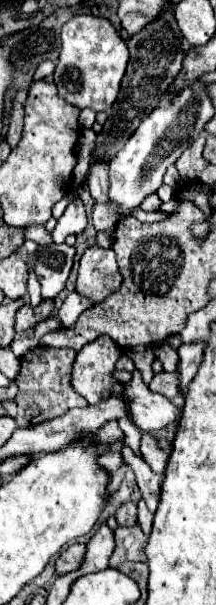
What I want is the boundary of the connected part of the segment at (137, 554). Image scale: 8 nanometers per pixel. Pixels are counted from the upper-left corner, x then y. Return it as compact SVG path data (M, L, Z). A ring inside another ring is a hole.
M135 523L133 527L117 525L115 541L117 541L117 547L111 555L113 569L119 569L125 561L143 561L143 563L147 561L147 555L145 555L147 535L141 531L139 523Z

